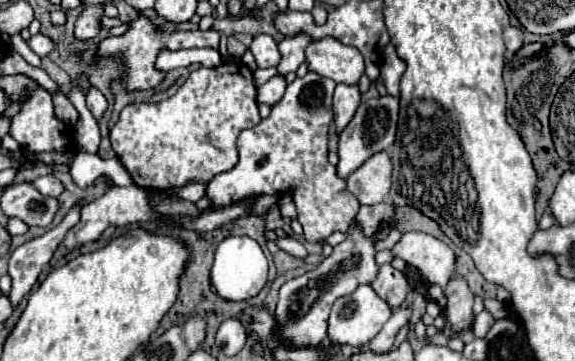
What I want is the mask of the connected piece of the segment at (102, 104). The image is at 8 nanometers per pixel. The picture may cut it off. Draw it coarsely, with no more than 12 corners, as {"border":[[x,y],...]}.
{"border":[[95,87],[87,93],[87,109],[95,119],[107,111],[105,95]]}

